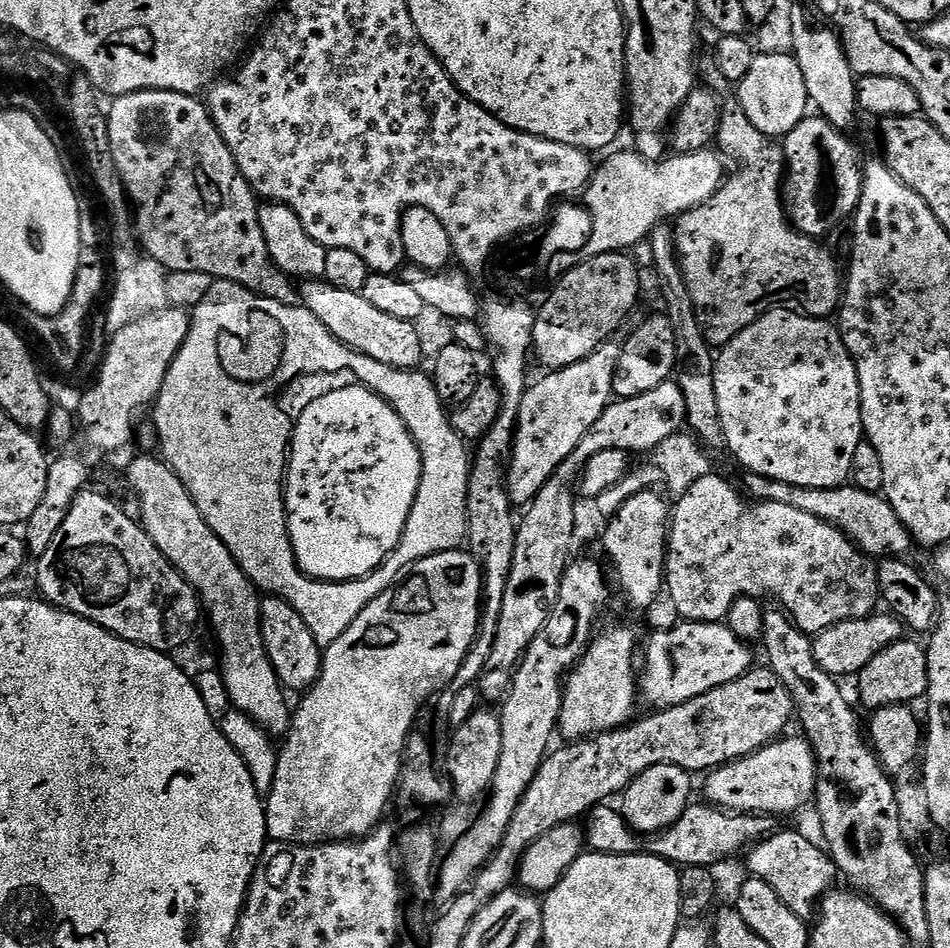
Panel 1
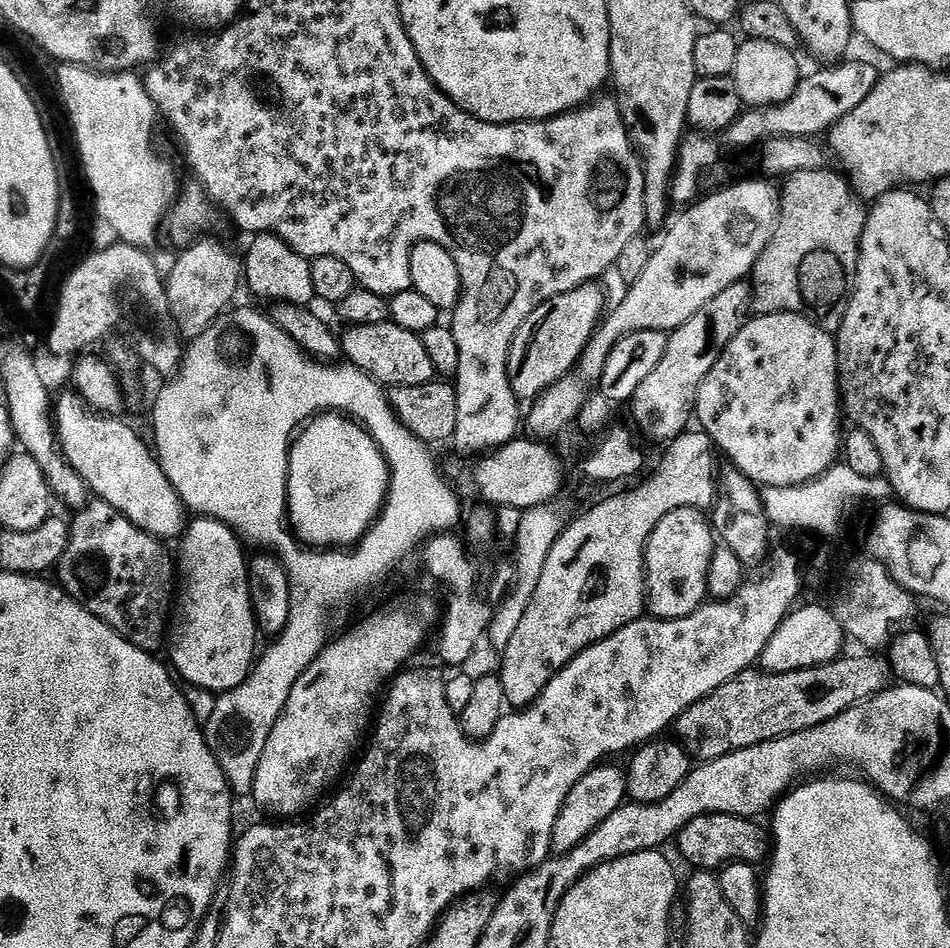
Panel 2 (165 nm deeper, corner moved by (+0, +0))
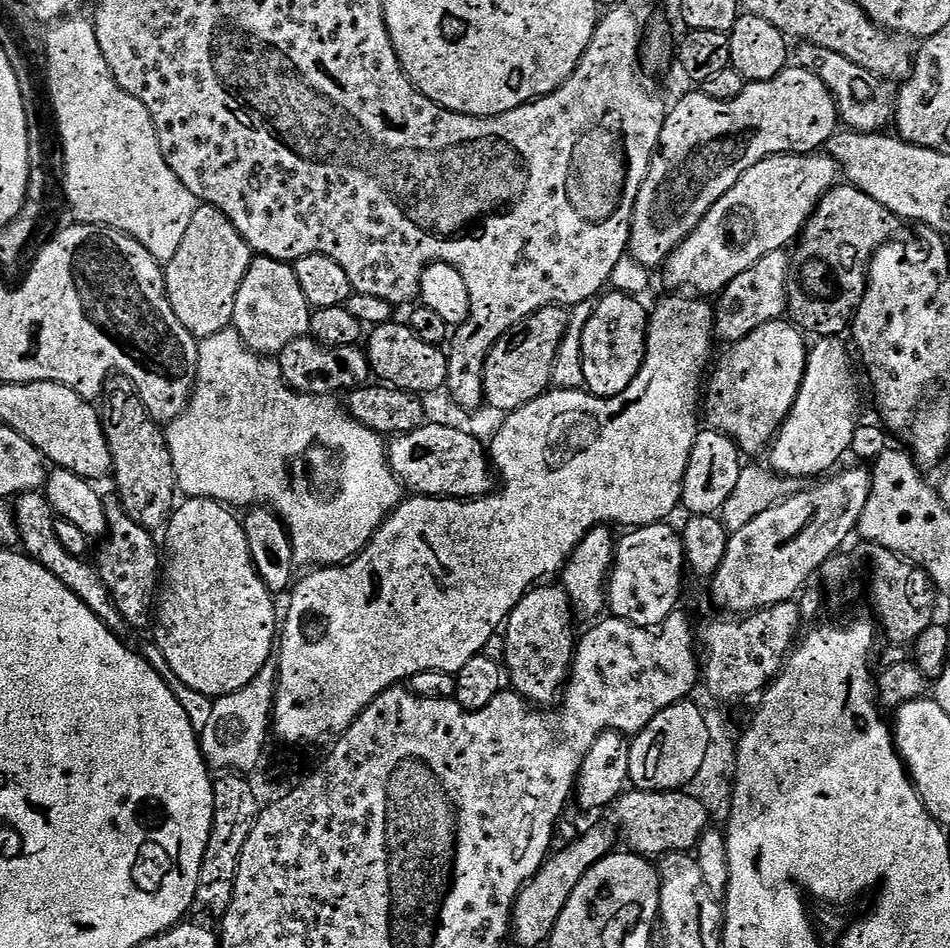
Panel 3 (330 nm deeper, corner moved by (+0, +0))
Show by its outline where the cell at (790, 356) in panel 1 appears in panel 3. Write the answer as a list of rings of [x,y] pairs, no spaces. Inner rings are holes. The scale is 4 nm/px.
[[[787,319],[771,320],[731,345],[720,365],[711,369],[702,400],[703,415],[705,412],[709,425],[730,437],[745,457],[763,453],[772,444],[798,398],[810,349],[804,339],[805,333]]]

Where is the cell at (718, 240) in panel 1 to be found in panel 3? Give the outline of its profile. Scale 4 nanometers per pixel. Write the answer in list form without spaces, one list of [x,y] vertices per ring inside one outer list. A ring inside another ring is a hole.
[[[840,182],[831,188],[804,223],[796,253],[790,256],[794,275],[788,282],[787,315],[791,323],[805,333],[813,332],[816,338],[843,337],[864,297],[872,255],[893,239],[900,227],[901,221],[882,202],[874,202],[853,184]]]

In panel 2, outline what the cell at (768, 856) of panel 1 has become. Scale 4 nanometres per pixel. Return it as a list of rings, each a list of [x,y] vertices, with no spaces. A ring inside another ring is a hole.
[[[710,814],[694,818],[678,837],[681,851],[696,870],[720,870],[729,864],[743,862],[753,866],[769,855],[770,836],[759,828],[757,821],[742,816]]]

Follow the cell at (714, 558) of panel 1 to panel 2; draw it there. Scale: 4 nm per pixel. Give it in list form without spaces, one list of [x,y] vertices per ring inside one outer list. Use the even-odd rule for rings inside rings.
[[[693,506],[679,508],[650,534],[646,553],[646,604],[657,620],[685,620],[709,599],[708,572],[718,547],[709,517]]]

